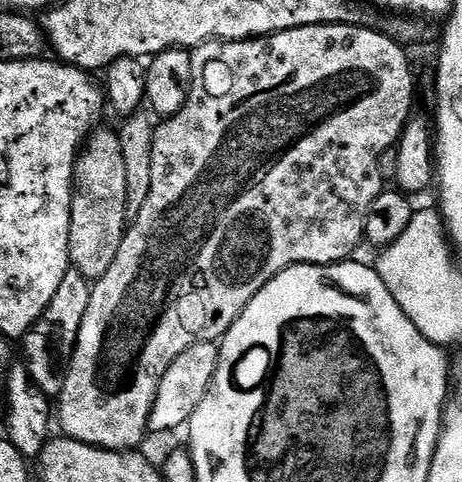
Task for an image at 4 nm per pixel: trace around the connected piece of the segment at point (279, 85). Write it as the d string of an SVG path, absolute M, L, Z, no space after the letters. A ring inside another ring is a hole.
M368 25L363 26L300 26L299 28L291 28L290 30L280 30L277 34L270 34L268 36L262 36L260 38L247 38L244 40L225 40L217 41L210 40L203 46L196 47L193 54L194 67L200 68L199 80L194 81L190 92L189 99L186 100L185 106L180 110L173 118L167 118L156 123L153 131L153 152L151 154L151 192L147 196L147 204L143 204L143 208L140 213L141 231L137 235L133 235L133 232L126 233L125 241L122 242L119 248L119 256L115 256L115 264L111 264L111 268L107 268L107 272L102 278L96 279L95 285L92 287L89 303L87 304L87 312L83 316L81 325L76 327L75 334L77 334L77 347L73 350L73 363L69 366L69 371L66 369L63 374L63 385L61 387L61 396L59 399L59 405L61 405L61 426L63 429L64 437L74 438L77 442L82 442L88 446L99 446L103 450L119 450L122 452L128 451L130 448L140 447L141 441L147 434L147 427L149 425L149 414L153 411L153 405L157 399L157 393L159 392L159 386L163 380L163 376L167 372L167 368L171 368L171 364L175 360L175 356L179 356L183 352L187 352L187 348L191 348L197 342L217 342L225 337L227 331L233 326L233 321L243 312L243 308L247 308L247 304L250 300L261 291L264 286L269 283L275 276L279 276L279 272L283 272L287 268L292 266L332 266L334 264L341 264L344 258L349 258L357 250L357 245L363 242L365 238L365 225L367 224L367 216L371 212L371 204L375 204L375 200L381 194L383 189L383 183L381 183L381 168L379 166L379 158L381 154L387 150L392 151L394 147L398 145L399 139L405 132L405 126L409 122L413 110L413 74L409 71L409 58L404 54L402 43L392 39L388 34L382 32L380 29L369 30ZM125 294L133 294L137 300L137 306L135 306L135 314L149 322L151 328L153 328L153 342L149 344L147 348L147 360L143 360L143 366L141 366L141 372L139 372L139 380L137 380L137 388L135 388L135 394L121 394L121 396L109 396L109 394L99 394L97 388L95 388L95 382L93 382L93 370L97 366L97 360L99 360L99 352L103 352L107 348L107 342L105 342L105 334L107 330L111 328L109 326L109 320L119 304L119 300L125 296Z

